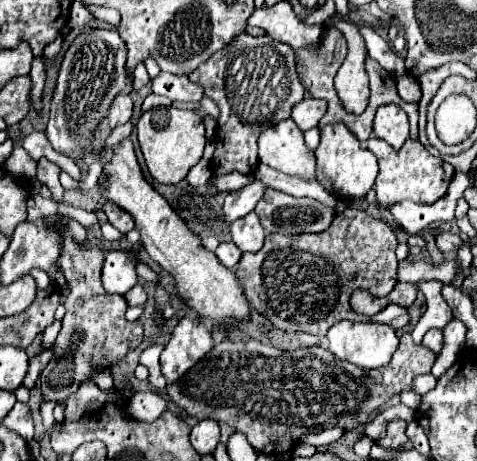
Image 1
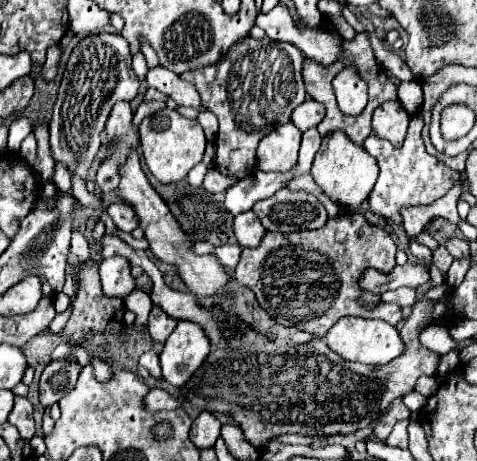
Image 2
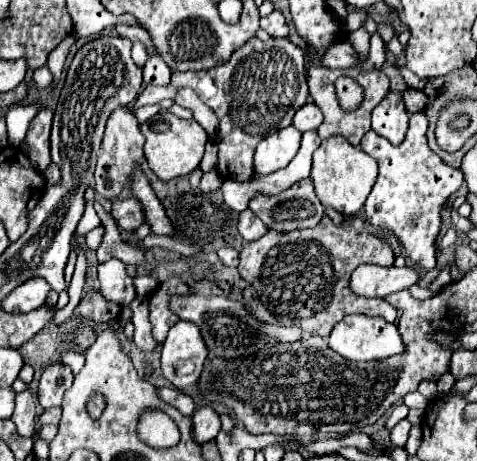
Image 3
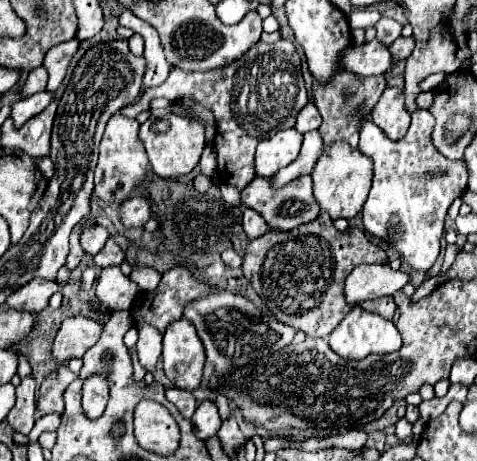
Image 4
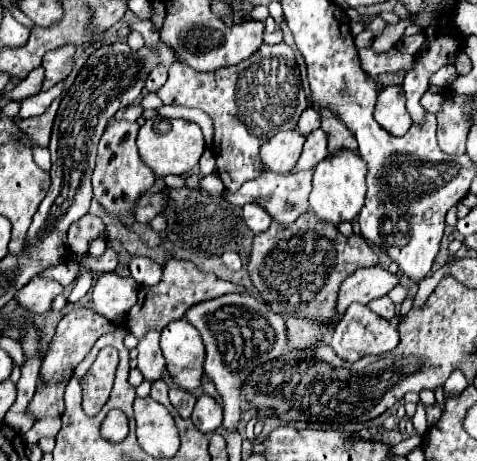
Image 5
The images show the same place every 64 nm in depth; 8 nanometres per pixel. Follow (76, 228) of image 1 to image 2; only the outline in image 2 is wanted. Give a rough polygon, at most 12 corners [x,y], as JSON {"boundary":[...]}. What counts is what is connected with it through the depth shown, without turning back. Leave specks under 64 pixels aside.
{"boundary":[[78,230],[72,233],[70,253],[76,269],[90,258],[89,242]]}

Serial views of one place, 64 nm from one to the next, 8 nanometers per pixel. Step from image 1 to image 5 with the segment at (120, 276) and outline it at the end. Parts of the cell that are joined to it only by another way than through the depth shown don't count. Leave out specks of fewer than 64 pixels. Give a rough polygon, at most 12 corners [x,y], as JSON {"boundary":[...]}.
{"boundary":[[114,272],[92,288],[96,314],[118,320],[138,300],[138,284]]}

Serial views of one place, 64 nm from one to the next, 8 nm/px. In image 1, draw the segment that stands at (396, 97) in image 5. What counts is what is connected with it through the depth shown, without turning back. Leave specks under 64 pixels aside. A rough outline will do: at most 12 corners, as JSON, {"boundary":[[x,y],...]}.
{"boundary":[[398,104],[376,110],[374,134],[392,148],[408,138],[408,116]]}

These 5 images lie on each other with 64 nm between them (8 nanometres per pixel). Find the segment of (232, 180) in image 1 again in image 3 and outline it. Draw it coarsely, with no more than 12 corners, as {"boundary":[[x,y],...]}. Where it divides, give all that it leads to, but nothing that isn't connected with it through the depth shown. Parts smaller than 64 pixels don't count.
{"boundary":[[216,170],[202,174],[200,190],[220,188],[224,178]]}

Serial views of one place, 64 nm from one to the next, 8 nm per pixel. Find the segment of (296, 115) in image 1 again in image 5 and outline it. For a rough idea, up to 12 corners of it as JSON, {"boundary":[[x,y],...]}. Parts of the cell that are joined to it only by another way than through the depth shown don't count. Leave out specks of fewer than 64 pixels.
{"boundary":[[306,108],[298,120],[298,130],[308,136],[320,128],[320,114]]}

